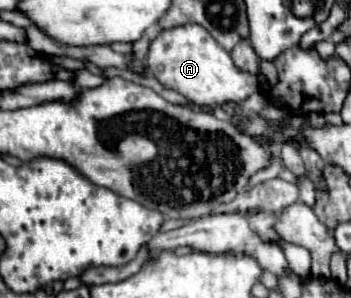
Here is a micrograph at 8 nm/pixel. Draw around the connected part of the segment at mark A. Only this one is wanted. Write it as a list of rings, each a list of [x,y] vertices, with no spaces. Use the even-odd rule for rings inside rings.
[[[197,23],[179,25],[173,29],[161,31],[149,47],[147,67],[155,75],[155,79],[177,93],[181,93],[187,101],[203,107],[217,107],[225,103],[241,103],[259,87],[259,79],[253,73],[241,71],[227,49],[223,49],[207,29]]]

